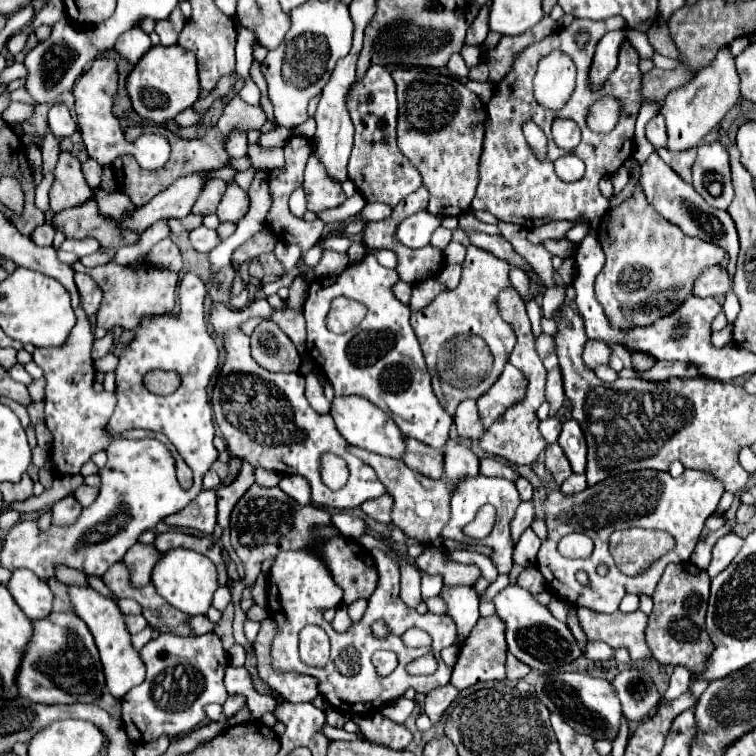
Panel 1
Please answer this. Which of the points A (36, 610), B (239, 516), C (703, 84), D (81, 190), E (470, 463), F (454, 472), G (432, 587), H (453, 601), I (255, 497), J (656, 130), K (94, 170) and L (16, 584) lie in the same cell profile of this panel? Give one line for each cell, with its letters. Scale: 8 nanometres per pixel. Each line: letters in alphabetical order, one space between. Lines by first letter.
A L
B I
C
D
E F
G
H
J
K

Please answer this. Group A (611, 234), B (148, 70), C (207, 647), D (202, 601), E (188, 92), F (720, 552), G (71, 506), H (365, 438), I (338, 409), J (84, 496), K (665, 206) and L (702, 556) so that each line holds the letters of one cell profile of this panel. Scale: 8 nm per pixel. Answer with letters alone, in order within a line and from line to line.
A
B E
C
D
F
G
H I
J
K
L

